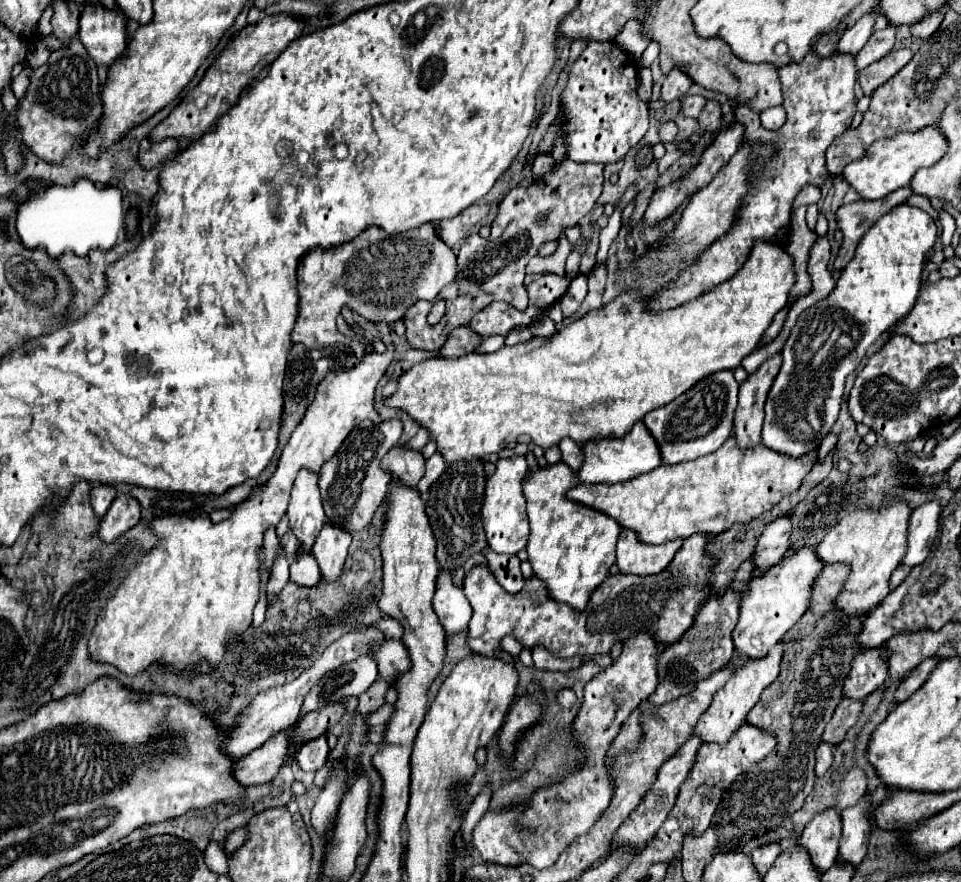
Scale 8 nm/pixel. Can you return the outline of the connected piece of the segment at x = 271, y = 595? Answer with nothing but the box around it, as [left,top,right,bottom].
[266,548,288,606]

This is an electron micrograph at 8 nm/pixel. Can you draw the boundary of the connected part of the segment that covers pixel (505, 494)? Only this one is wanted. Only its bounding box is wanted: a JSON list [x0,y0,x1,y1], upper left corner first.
[482,456,528,554]

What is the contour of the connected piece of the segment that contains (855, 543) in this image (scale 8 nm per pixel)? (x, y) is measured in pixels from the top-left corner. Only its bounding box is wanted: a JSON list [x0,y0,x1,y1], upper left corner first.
[816,500,912,618]

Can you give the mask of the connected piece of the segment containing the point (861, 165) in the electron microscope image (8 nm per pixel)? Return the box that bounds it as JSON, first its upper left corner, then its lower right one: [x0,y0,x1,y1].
[842,126,944,200]

